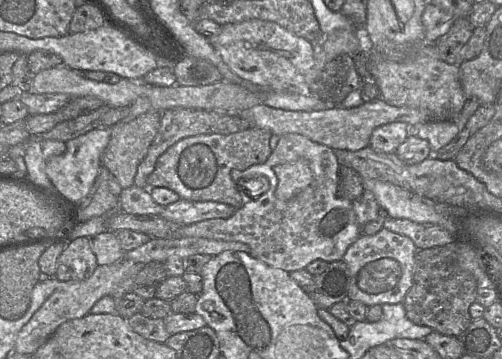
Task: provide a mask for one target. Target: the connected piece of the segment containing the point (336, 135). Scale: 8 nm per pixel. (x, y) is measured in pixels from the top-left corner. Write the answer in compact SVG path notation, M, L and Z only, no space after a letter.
M381 97L364 102L354 108L334 108L318 111L290 111L259 104L252 108L240 111L238 115L250 127L267 129L272 134L282 136L288 133L301 134L313 142L326 145L333 150L356 151L369 145L373 130L381 125L403 122L411 127L428 121L424 110L405 106L392 106Z

